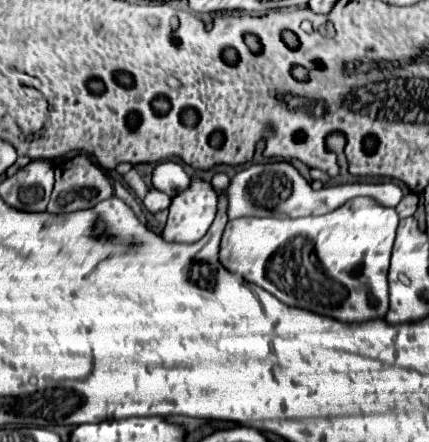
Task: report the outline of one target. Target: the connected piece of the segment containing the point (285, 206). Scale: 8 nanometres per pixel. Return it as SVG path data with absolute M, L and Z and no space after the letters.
M268 162L268 164L252 164L240 170L236 176L230 178L228 188L216 190L216 194L224 194L228 198L228 218L242 218L242 216L288 216L288 218L302 218L302 216L322 216L328 214L348 200L356 196L368 196L376 200L380 206L396 208L402 198L400 186L392 182L384 184L342 184L342 186L328 186L318 192L310 188L310 184L292 168L288 162Z

